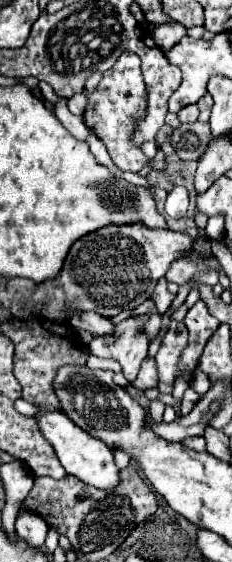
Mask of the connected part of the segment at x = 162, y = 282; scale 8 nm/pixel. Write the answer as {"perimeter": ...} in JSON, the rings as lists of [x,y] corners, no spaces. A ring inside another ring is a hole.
{"perimeter":[[[165,277],[159,279],[151,299],[154,301],[157,311],[163,315],[169,309],[176,295],[169,292],[167,288],[168,281]]]}

